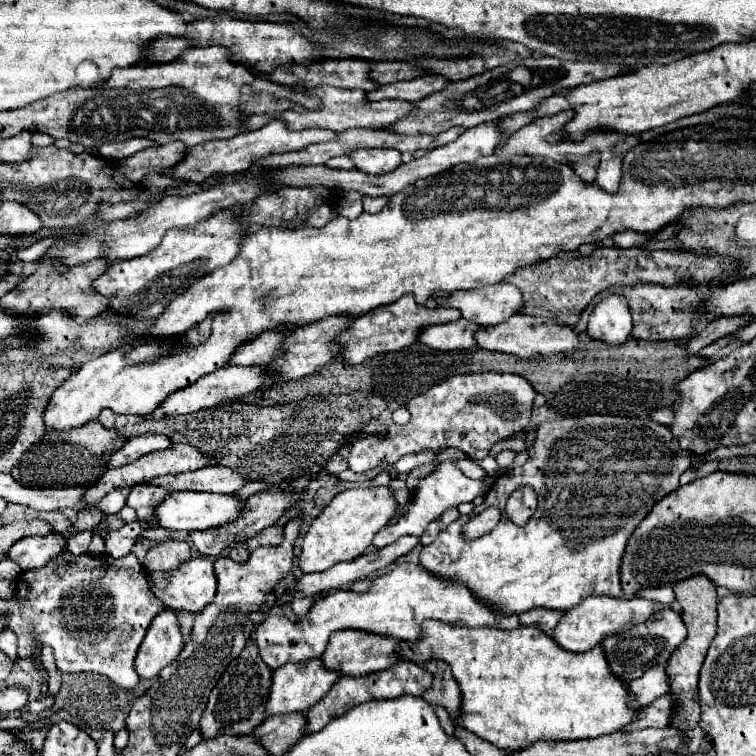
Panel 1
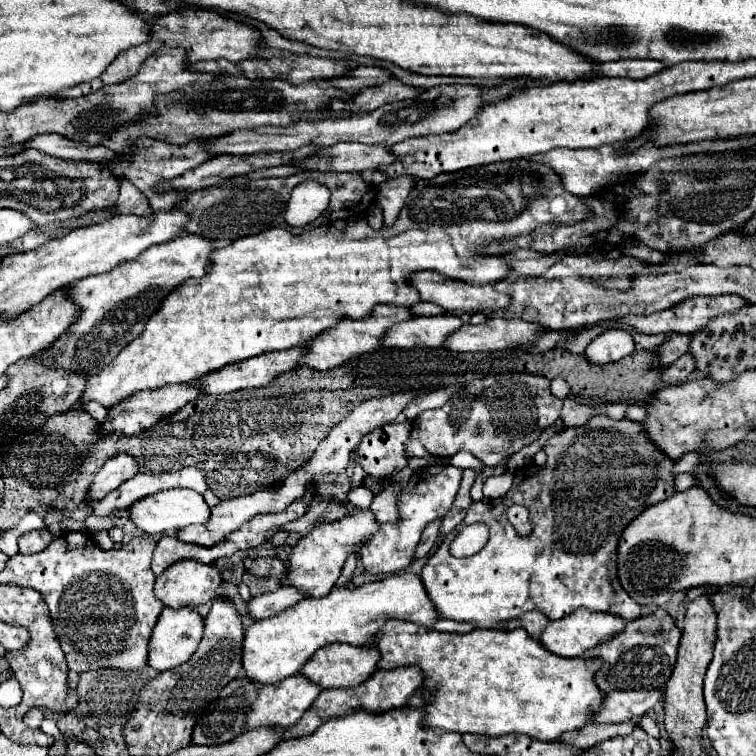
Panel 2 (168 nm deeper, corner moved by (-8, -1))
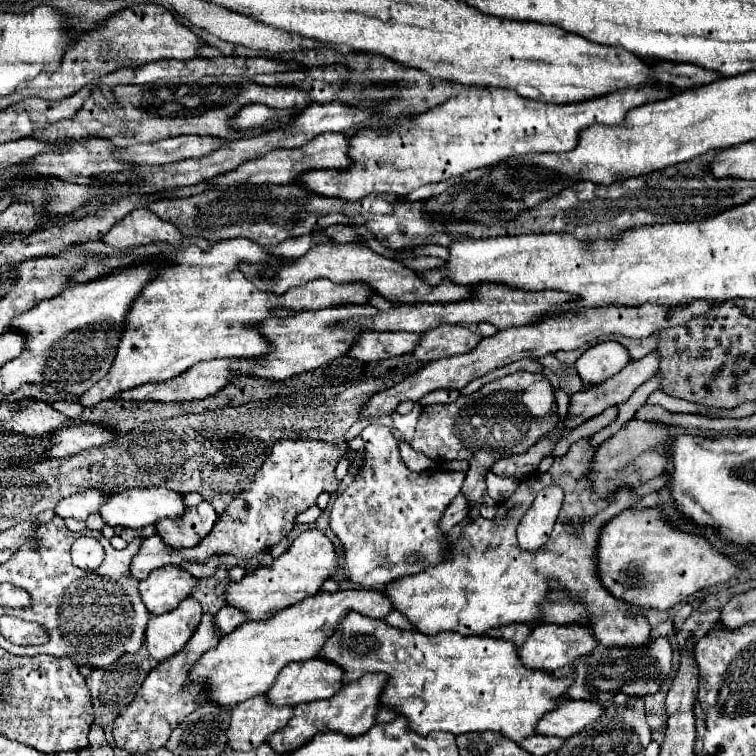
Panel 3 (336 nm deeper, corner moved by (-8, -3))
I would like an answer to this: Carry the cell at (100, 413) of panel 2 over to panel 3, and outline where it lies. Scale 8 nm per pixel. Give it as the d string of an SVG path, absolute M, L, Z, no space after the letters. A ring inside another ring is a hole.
M56 401L54 409L58 409L60 413L66 413L72 419L78 419L84 413L84 405L80 401Z

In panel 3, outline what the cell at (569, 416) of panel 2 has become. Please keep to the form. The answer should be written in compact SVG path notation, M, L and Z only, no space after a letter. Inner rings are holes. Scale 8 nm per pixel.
M556 389L556 403L558 403L558 425L554 431L548 431L546 435L542 435L538 439L538 443L526 451L524 455L510 455L506 459L498 459L494 465L492 465L492 471L496 475L502 475L502 477L514 477L514 479L524 479L532 473L538 471L538 465L540 461L550 455L556 447L556 443L564 437L568 437L574 427L568 425L568 409L570 409L570 395L566 395L562 389Z

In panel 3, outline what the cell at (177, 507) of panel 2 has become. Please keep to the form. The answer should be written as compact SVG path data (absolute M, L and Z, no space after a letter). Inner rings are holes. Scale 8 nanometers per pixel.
M146 487L146 489L126 489L114 493L106 505L102 505L100 515L110 527L128 527L128 529L144 529L148 525L156 525L162 519L182 519L186 513L186 503L182 493L166 489L166 487Z

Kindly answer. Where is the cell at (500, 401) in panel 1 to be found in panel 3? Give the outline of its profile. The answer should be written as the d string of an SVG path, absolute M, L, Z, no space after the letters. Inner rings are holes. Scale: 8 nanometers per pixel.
M516 371L484 385L468 397L460 395L454 403L422 407L412 449L422 451L437 462L466 459L470 469L466 473L466 487L462 487L462 495L468 499L468 507L472 509L486 491L484 473L494 461L512 453L526 453L544 433L552 431L556 423L558 407L548 379L542 373Z

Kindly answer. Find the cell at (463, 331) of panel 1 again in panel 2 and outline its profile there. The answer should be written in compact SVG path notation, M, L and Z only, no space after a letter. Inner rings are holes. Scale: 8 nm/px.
M434 315L434 317L412 317L408 321L396 323L388 335L382 339L382 347L394 349L412 349L412 347L438 347L462 325L462 321L454 315Z

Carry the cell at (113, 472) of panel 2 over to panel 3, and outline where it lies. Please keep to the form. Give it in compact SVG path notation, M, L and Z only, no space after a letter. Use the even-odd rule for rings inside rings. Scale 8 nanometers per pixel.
M88 489L84 493L76 493L70 495L66 499L62 499L56 505L56 515L66 519L66 517L74 517L74 519L82 519L86 521L92 513L96 513L100 509L100 505L104 505L110 499L110 491L102 491L102 489Z

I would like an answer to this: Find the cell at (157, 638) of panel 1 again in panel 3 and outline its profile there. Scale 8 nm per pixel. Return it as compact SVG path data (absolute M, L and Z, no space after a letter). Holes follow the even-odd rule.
M184 599L174 611L154 615L146 627L146 649L160 663L184 649L202 619L202 607L196 599Z

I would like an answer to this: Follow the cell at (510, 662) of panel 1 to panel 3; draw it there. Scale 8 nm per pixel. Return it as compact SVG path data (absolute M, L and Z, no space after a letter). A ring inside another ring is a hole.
M348 613L346 621L338 625L338 633L334 633L334 637L330 637L324 645L320 657L342 665L346 683L356 681L366 673L386 673L390 681L382 693L382 703L396 707L408 717L410 729L422 735L430 735L434 731L448 731L454 735L492 731L522 743L526 737L536 735L536 727L542 717L558 709L566 691L574 683L574 677L554 677L548 671L524 667L512 641L486 635L466 637L460 633L424 635L418 631L402 631L382 619L362 617L360 613Z

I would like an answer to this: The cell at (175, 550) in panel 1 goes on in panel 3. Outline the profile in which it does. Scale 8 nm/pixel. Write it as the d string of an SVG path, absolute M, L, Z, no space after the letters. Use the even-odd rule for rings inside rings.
M282 439L272 447L270 457L256 473L256 479L250 483L246 491L242 491L220 517L228 517L228 525L214 525L210 535L206 535L196 547L190 549L174 549L162 541L162 537L154 535L144 539L142 549L132 561L130 571L140 581L146 579L154 569L162 565L180 565L182 561L206 563L212 555L230 553L238 559L250 559L264 551L266 547L276 545L282 537L286 537L300 513L312 507L322 491L336 493L338 481L334 477L334 469L338 459L348 453L348 445L326 443L326 441L310 441L310 439Z

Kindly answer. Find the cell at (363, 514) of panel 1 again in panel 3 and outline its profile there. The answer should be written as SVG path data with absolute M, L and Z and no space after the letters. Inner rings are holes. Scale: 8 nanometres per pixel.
M310 529L300 533L288 551L284 551L270 567L258 567L254 573L246 575L240 583L230 583L226 589L228 603L244 609L250 619L266 619L268 615L296 605L306 597L316 595L322 589L322 583L338 571L336 549L324 531Z

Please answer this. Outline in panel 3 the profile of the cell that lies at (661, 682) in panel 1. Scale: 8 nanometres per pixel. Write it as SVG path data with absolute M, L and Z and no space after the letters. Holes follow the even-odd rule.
M562 701L554 713L542 719L542 725L536 727L538 735L558 735L572 737L580 733L584 727L592 725L604 715L606 707L598 701Z

